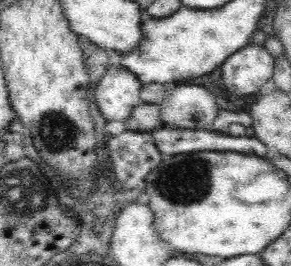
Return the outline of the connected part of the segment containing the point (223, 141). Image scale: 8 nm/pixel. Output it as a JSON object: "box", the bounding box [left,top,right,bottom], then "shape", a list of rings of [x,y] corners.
{"box":[152,126,267,158],"shape":[[[167,126],[152,130],[152,135],[157,149],[167,157],[200,151],[219,151],[263,158],[267,153],[267,146],[257,140],[256,136],[233,137],[215,130],[185,130]]]}

